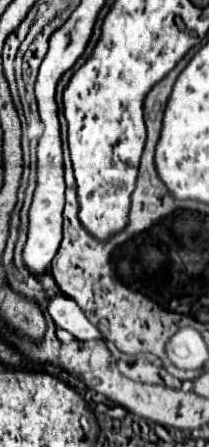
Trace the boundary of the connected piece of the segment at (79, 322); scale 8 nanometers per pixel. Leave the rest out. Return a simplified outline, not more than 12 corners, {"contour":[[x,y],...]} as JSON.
{"contour":[[47,296],[53,322],[79,340],[101,338],[67,296]]}

